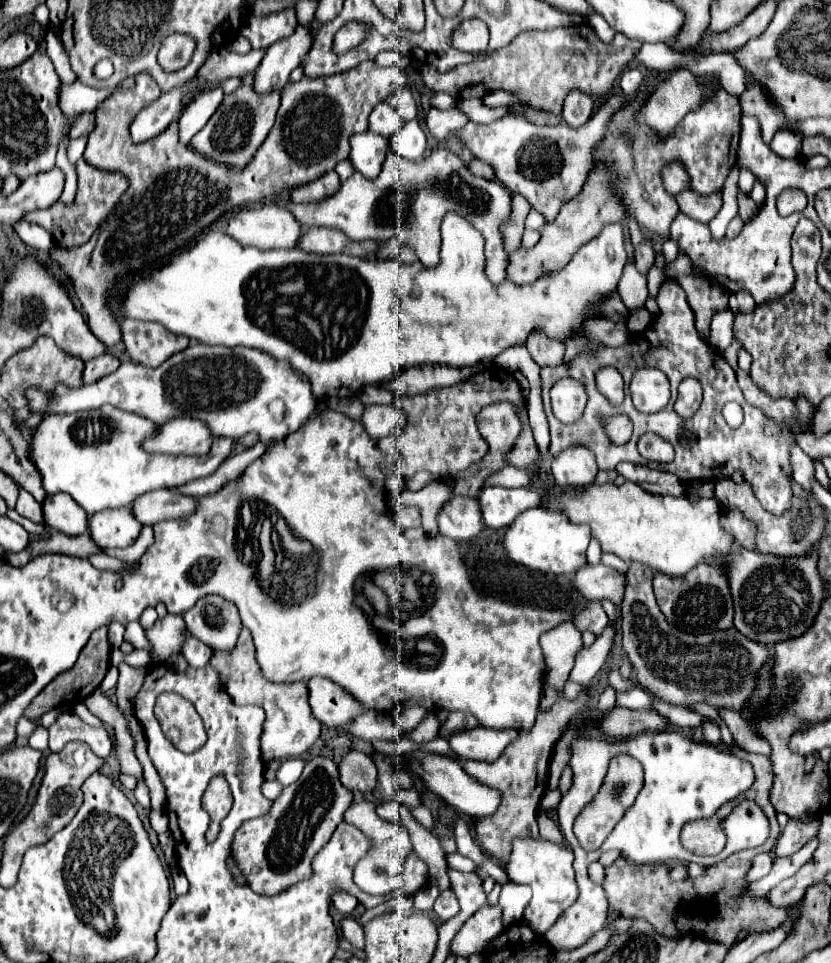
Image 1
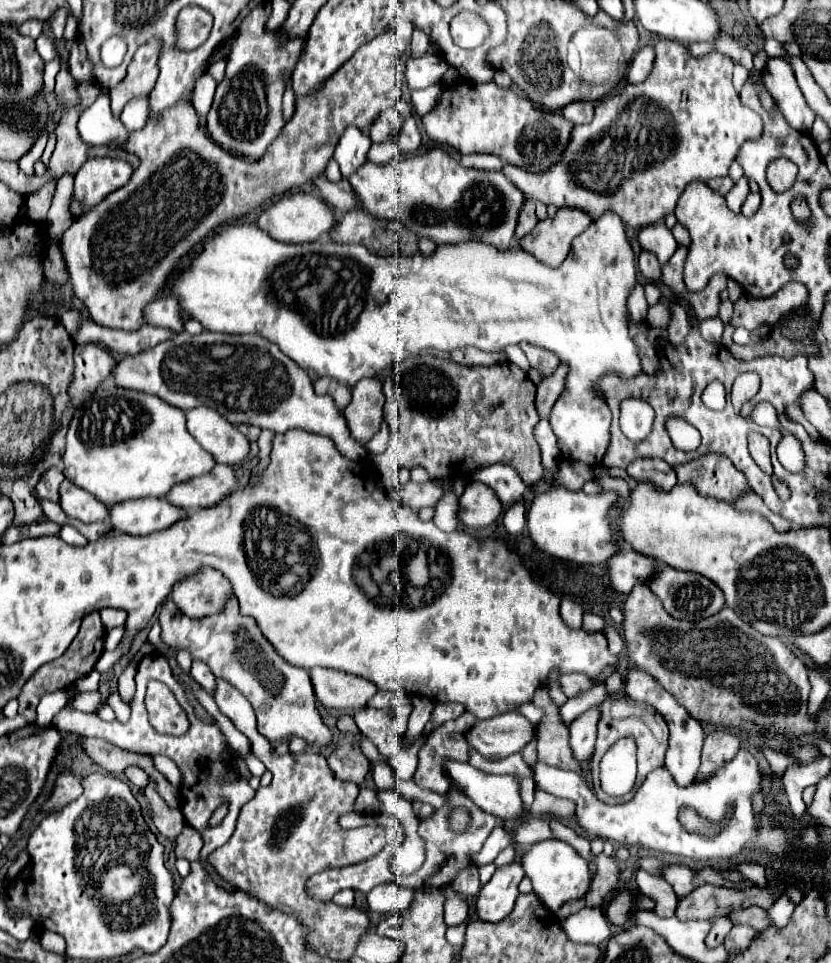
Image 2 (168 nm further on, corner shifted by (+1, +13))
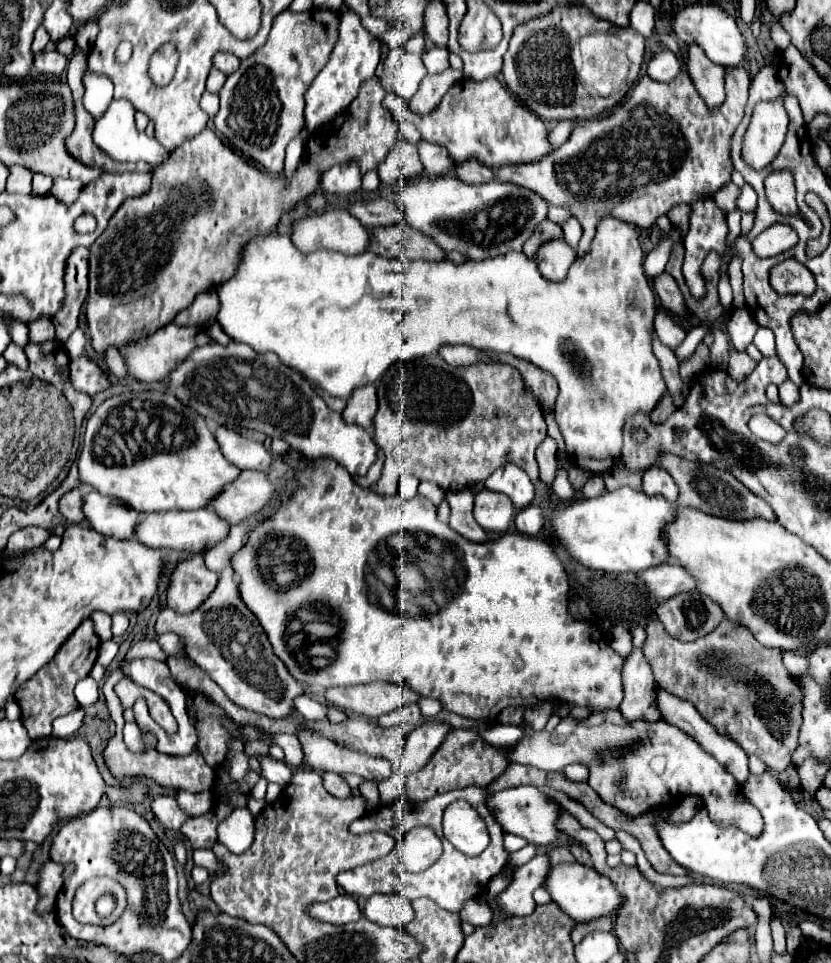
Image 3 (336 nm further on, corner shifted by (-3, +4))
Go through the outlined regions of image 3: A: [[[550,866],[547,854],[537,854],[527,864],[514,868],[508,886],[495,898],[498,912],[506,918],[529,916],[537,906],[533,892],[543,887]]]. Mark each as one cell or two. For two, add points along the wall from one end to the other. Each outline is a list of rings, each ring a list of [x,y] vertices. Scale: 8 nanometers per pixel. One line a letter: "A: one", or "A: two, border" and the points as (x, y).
A: one

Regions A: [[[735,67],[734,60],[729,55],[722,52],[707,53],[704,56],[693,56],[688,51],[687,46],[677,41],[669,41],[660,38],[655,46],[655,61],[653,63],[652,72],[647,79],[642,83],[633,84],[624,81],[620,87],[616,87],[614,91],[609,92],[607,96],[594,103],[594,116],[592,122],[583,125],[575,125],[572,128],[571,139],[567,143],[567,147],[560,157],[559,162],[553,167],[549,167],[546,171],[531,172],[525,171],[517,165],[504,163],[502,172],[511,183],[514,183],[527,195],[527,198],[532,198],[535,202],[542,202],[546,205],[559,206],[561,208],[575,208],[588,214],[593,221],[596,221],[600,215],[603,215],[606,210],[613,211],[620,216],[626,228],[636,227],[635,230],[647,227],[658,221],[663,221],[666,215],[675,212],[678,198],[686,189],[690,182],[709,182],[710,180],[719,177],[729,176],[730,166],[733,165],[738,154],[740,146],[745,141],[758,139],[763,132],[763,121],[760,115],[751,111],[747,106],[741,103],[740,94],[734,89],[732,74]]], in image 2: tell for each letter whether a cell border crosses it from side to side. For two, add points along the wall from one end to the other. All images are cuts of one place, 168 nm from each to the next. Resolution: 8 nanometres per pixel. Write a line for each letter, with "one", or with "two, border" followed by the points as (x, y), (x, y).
A: one

